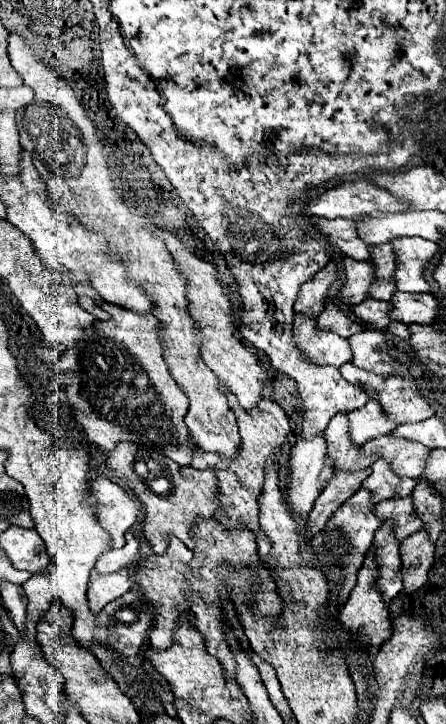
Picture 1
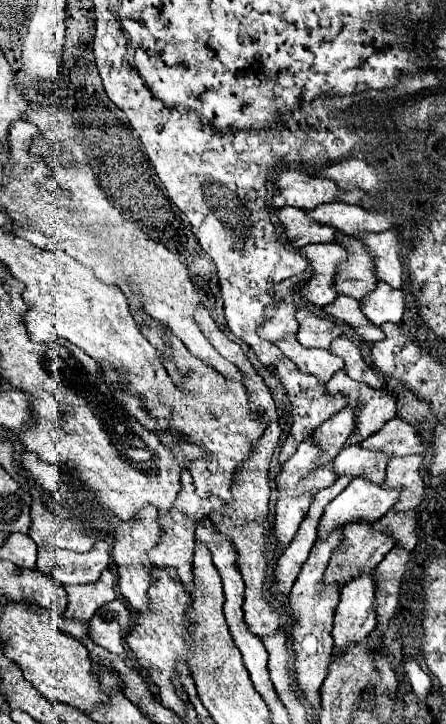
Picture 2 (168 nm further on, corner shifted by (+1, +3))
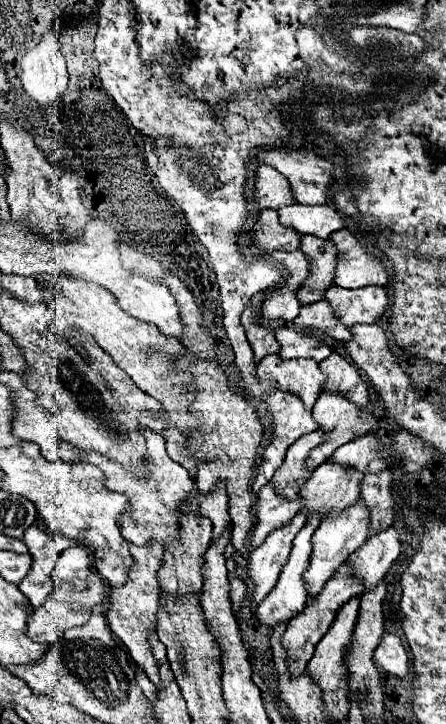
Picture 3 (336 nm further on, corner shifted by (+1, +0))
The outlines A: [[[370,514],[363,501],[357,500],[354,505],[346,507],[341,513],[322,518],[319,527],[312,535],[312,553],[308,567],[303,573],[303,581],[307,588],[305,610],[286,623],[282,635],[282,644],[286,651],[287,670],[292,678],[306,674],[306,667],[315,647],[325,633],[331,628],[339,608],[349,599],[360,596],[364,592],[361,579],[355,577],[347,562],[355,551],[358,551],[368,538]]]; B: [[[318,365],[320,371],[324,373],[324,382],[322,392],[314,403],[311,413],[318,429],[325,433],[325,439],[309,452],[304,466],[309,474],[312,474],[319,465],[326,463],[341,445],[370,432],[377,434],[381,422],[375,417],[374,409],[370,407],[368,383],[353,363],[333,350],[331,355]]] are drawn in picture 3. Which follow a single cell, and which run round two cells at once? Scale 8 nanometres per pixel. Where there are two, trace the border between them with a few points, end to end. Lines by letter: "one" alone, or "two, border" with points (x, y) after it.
A: two, border (345, 563), (335, 571), (314, 598), (306, 604)
B: two, border (322, 392), (336, 391), (359, 407), (369, 407)

